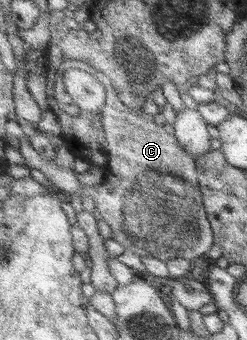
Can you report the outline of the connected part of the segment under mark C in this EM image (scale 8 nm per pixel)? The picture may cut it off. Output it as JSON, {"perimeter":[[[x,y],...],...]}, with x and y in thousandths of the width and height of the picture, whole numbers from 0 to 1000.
{"perimeter":[[[429,235],[425,247],[437,288],[413,359],[437,415],[445,471],[425,494],[421,535],[377,550],[332,544],[300,503],[235,488],[219,471],[190,474],[170,465],[126,426],[126,403],[101,397],[81,412],[77,444],[105,468],[109,491],[174,506],[198,541],[223,544],[279,579],[300,571],[332,571],[332,582],[372,579],[417,647],[457,674],[457,703],[514,735],[547,738],[575,756],[636,756],[672,771],[721,759],[794,768],[794,774],[830,771],[834,744],[874,721],[874,685],[838,626],[834,579],[806,529],[798,465],[741,429],[704,388],[688,391],[672,374],[640,368],[623,344],[591,335],[587,326],[538,326],[506,309],[449,238]]]}

